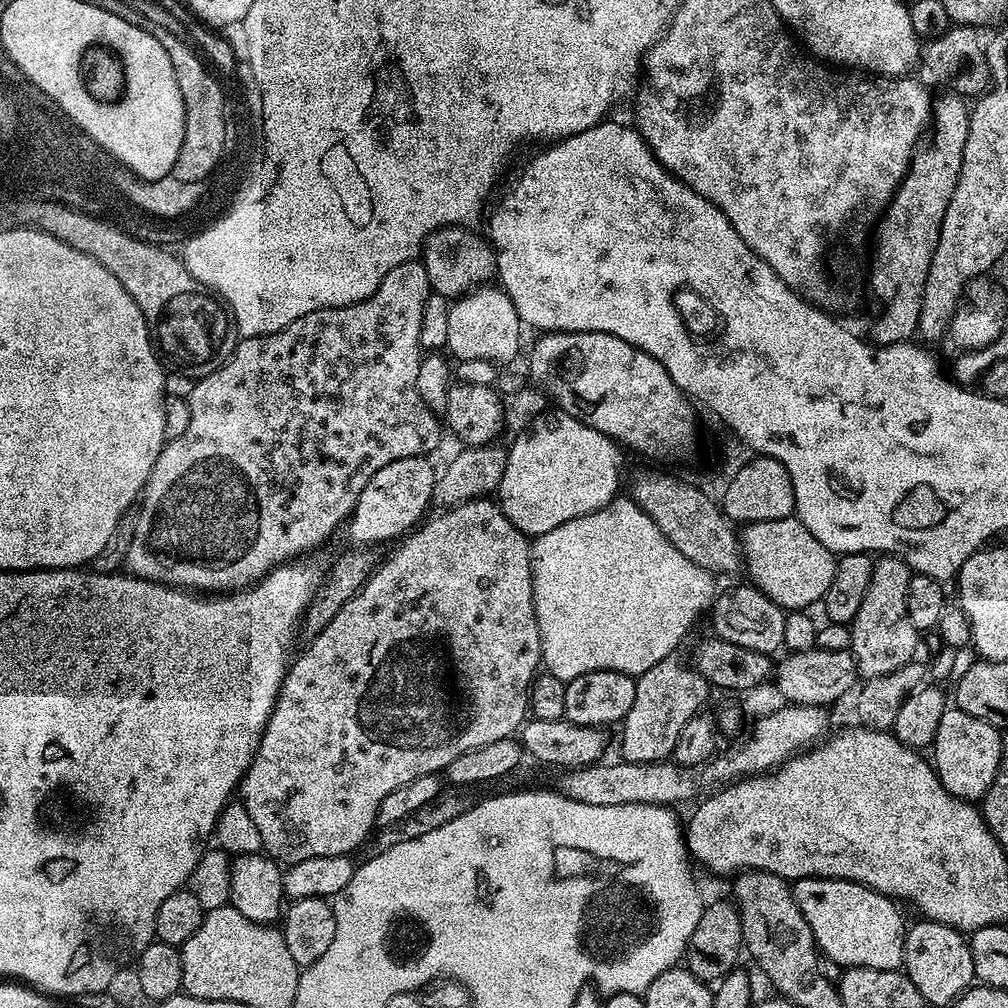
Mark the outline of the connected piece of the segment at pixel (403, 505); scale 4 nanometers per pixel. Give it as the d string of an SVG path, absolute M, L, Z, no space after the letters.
M411 456L390 462L390 466L382 466L382 470L366 482L366 490L362 490L346 525L346 532L360 543L357 545L376 546L372 544L380 544L383 540L395 541L421 523L422 517L429 511L428 504L433 503L432 491L438 475L437 469L432 469L428 460L431 459Z

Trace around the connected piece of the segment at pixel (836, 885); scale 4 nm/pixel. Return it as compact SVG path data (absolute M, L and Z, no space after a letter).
M811 876L792 884L792 893L825 957L845 968L897 971L904 963L906 923L889 897L853 880L824 880Z

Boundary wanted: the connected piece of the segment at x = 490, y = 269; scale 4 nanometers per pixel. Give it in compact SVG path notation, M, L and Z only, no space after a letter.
M445 225L434 231L424 241L420 260L426 266L435 295L454 300L466 289L487 285L496 276L496 253L491 245L473 229L461 225Z

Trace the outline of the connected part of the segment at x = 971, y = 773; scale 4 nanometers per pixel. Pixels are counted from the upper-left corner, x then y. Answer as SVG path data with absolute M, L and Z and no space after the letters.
M945 707L938 722L938 734L934 734L930 745L930 760L942 786L946 786L952 796L969 802L983 801L1000 765L1002 741L996 732L999 731L995 724L987 724L982 718L974 718L974 714L966 714L958 707Z

